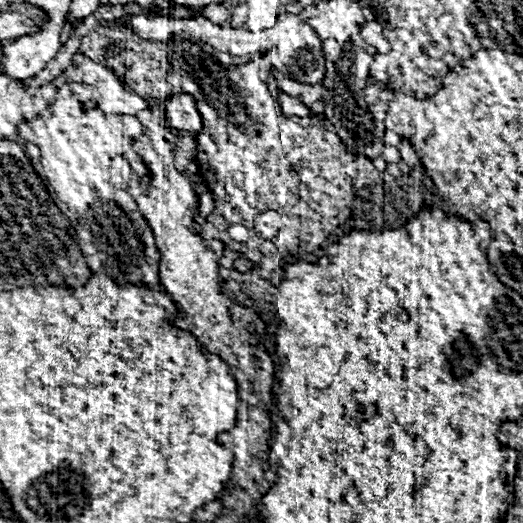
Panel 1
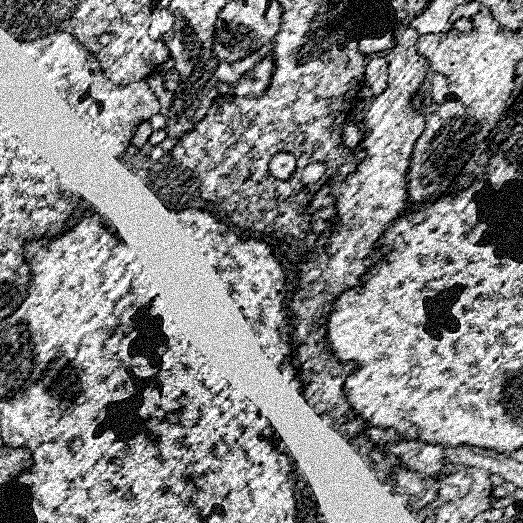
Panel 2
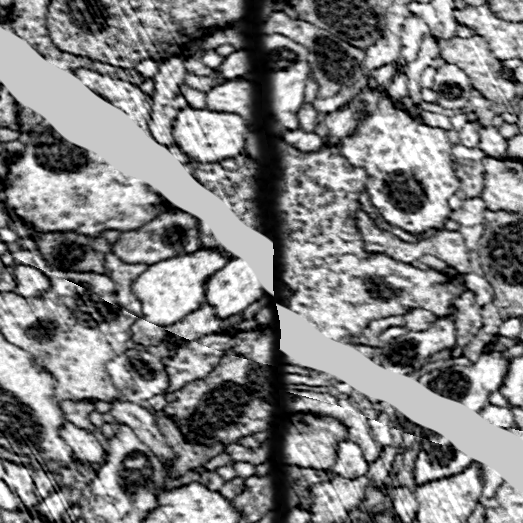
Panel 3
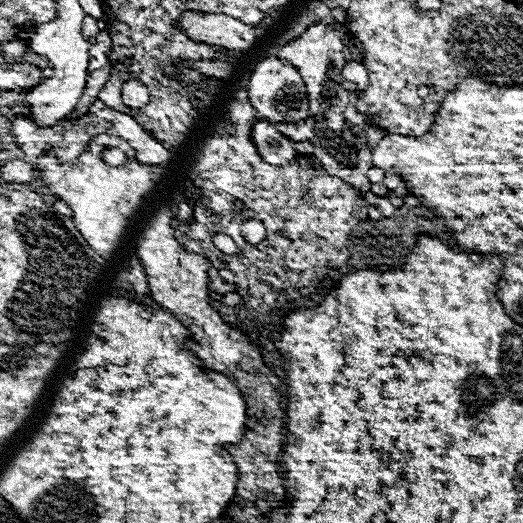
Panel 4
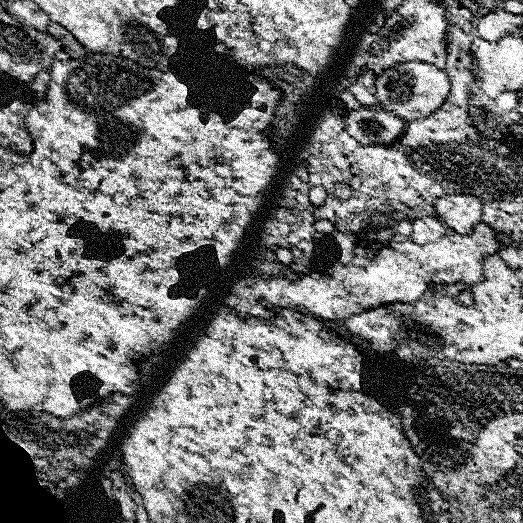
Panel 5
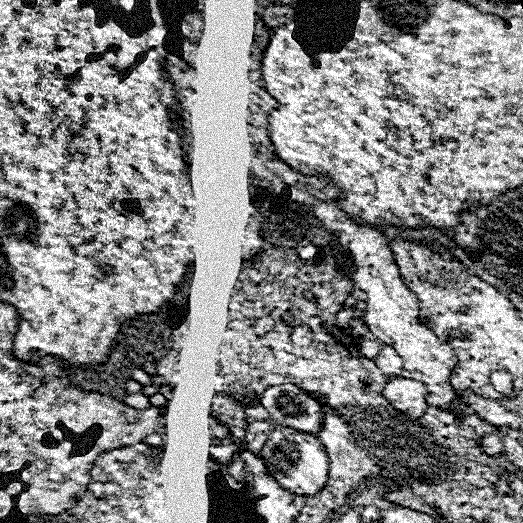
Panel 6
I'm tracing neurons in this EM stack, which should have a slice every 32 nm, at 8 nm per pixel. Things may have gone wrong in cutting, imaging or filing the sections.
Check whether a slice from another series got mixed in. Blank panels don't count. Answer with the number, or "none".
3

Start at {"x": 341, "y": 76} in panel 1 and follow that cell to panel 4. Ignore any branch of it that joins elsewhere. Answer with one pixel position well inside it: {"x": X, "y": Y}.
{"x": 319, "y": 55}

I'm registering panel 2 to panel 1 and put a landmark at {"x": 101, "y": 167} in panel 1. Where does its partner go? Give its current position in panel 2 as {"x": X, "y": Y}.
{"x": 456, "y": 85}

